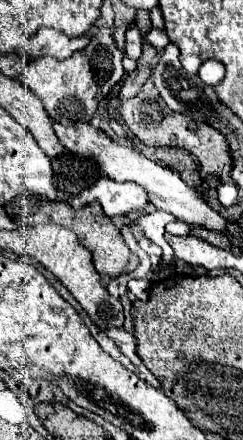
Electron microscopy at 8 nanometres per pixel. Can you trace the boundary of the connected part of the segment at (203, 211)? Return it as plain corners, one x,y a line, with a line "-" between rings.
55,124
53,126
57,138
61,140
61,144
73,152
75,156
93,162
103,174
107,174
109,178
117,180
117,182
135,182
139,186
143,186
147,190
149,202
163,212
173,214
177,220
189,222
193,226
205,226
209,230
225,230
225,220
205,202
197,196
197,192
187,186
177,172
173,172
167,166
155,164
149,158
145,158
139,150
131,148
131,146
119,146
105,130
95,128
93,124
77,124
77,126
63,126
63,124

